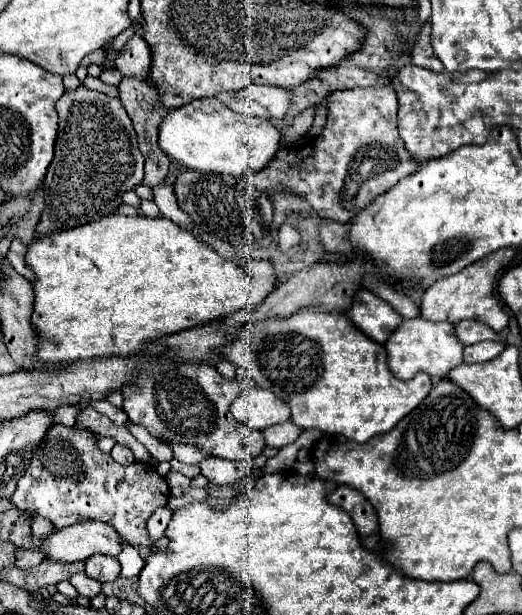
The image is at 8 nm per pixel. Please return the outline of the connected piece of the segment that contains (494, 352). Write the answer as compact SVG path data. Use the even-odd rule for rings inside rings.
M494 340L466 346L464 348L464 362L488 362L488 360L496 358L504 348L506 348L504 342L494 342Z

